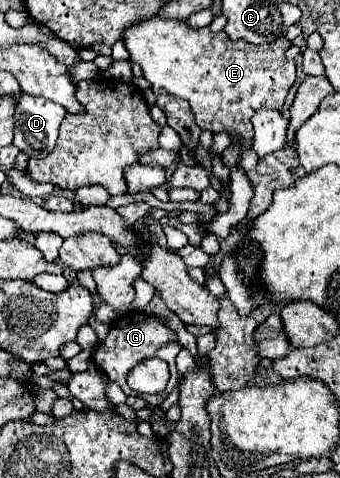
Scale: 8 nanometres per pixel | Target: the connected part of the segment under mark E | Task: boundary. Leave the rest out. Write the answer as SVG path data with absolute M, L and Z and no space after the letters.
M152 16L150 20L130 26L124 32L124 42L130 58L140 64L144 78L152 84L154 94L172 94L184 98L190 104L196 124L202 130L210 130L214 134L226 132L230 138L240 136L240 144L230 144L228 150L222 152L222 164L228 168L236 168L242 152L252 146L254 128L250 126L250 118L254 116L254 112L260 108L282 110L288 90L296 82L296 64L294 60L288 60L284 56L284 52L290 48L290 42L286 38L278 38L272 44L254 46L246 40L232 40L224 32L212 32L208 26L192 30L182 20L162 20L158 16Z

